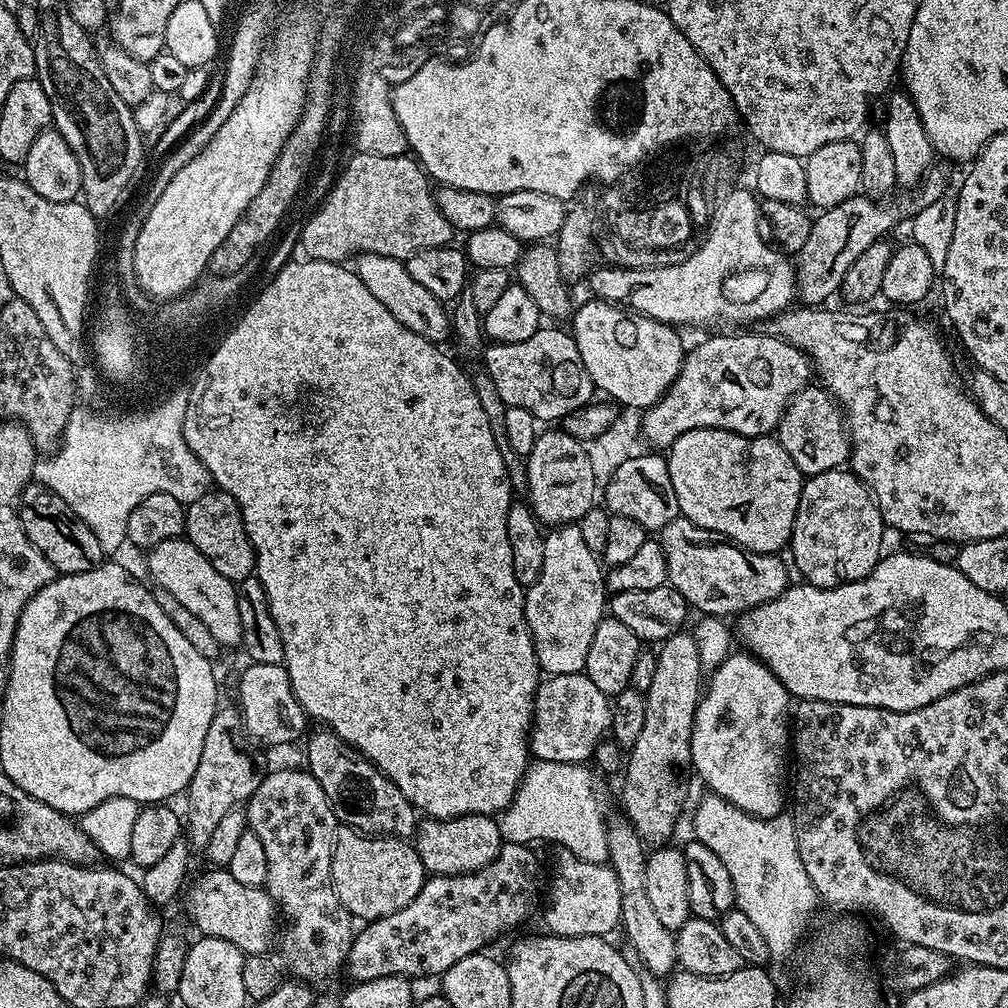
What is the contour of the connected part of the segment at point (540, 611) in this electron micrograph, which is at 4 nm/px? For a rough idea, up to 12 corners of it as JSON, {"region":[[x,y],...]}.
{"region":[[579,523],[524,593],[540,671],[583,672],[606,572]]}

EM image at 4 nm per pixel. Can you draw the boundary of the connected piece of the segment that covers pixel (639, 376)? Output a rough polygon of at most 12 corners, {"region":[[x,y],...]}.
{"region":[[588,300],[570,317],[609,401],[654,406],[684,365],[673,325]]}

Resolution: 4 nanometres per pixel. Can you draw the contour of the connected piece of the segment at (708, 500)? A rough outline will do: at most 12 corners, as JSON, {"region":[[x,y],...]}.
{"region":[[686,430],[666,449],[683,519],[789,547],[806,477],[779,439]]}

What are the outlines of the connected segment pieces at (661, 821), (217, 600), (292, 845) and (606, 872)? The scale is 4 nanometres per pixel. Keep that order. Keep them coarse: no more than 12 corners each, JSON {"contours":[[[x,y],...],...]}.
{"contours":[[[698,646],[656,652],[646,722],[627,753],[623,815],[648,846],[672,836],[702,695]],[[187,538],[148,553],[153,585],[218,638],[242,638],[236,584]],[[303,767],[246,802],[295,979],[347,965],[354,918],[332,885],[336,815]],[[564,849],[544,900],[545,929],[609,935],[621,916],[611,865]]]}

